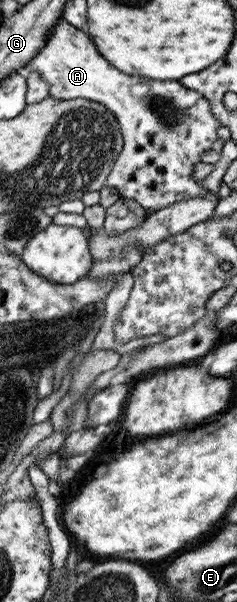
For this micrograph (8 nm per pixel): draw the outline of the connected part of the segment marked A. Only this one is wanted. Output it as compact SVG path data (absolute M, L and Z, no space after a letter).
M63 18L59 19L59 23L50 32L47 45L17 73L28 75L36 72L43 75L50 84L50 95L53 98L89 99L106 106L115 115L120 124L120 132L124 136L124 145L112 171L105 179L105 185L114 187L121 197L133 199L140 207L155 212L184 199L202 197L207 192L204 180L192 178L192 169L206 152L212 150L212 144L219 139L217 133L221 123L211 112L209 101L202 94L184 87L179 80L144 79L140 75L126 75L114 69L98 53L98 48L94 47L94 42L86 32L63 21Z

